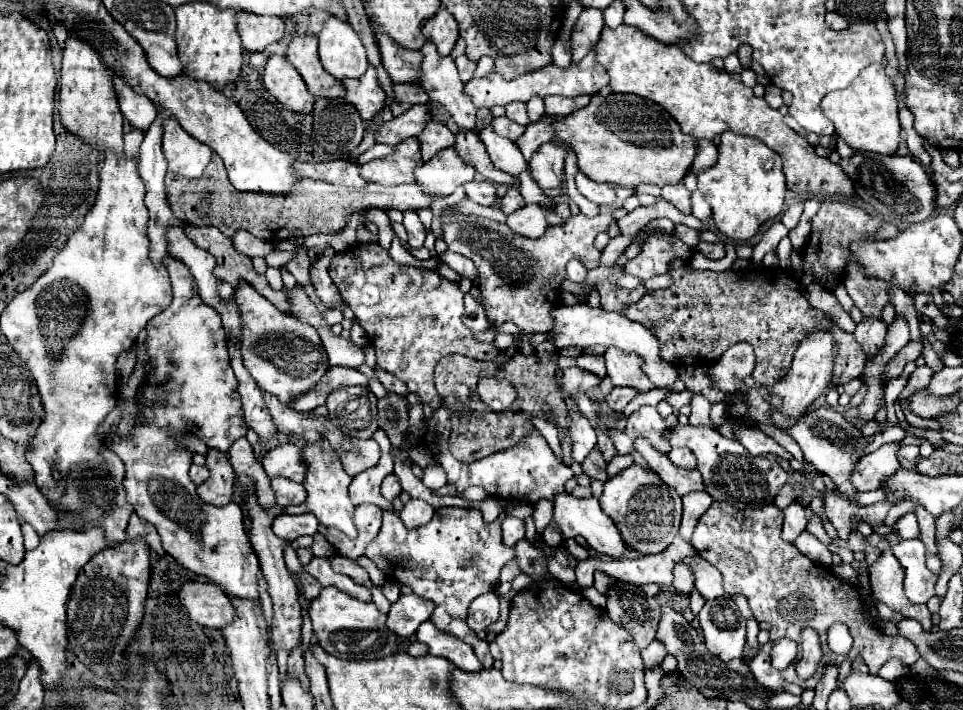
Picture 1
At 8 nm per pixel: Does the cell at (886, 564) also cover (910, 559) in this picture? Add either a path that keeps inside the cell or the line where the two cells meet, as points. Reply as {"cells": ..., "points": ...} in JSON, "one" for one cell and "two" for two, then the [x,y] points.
{"cells":"two","points":[[890,549],[904,569],[905,580],[903,585],[906,596],[913,603],[926,605]]}

